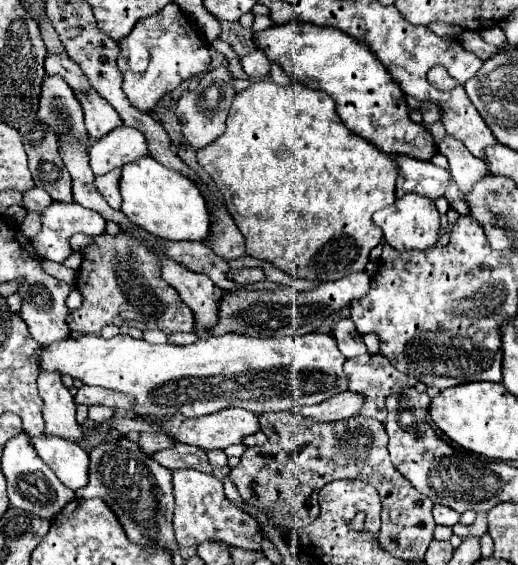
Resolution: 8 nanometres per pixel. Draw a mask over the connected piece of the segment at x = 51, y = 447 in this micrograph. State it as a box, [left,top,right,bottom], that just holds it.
[30,434,88,490]

